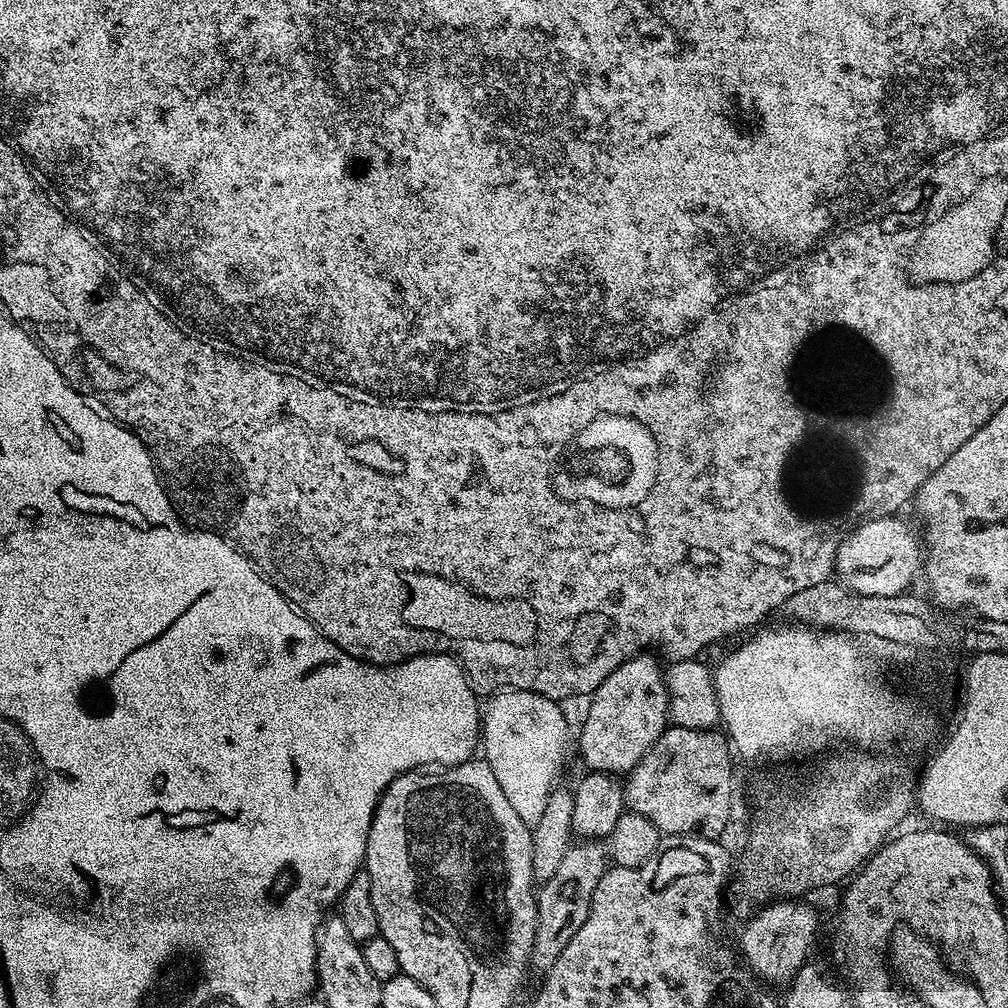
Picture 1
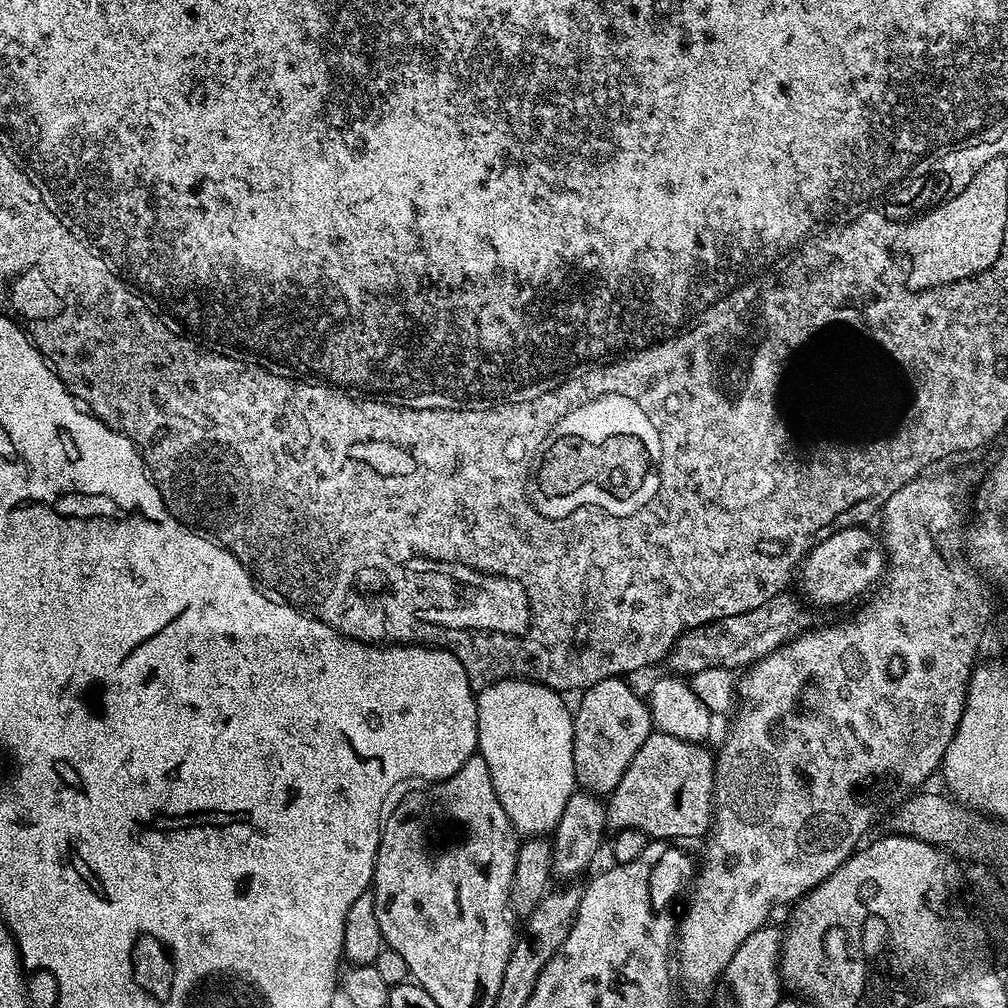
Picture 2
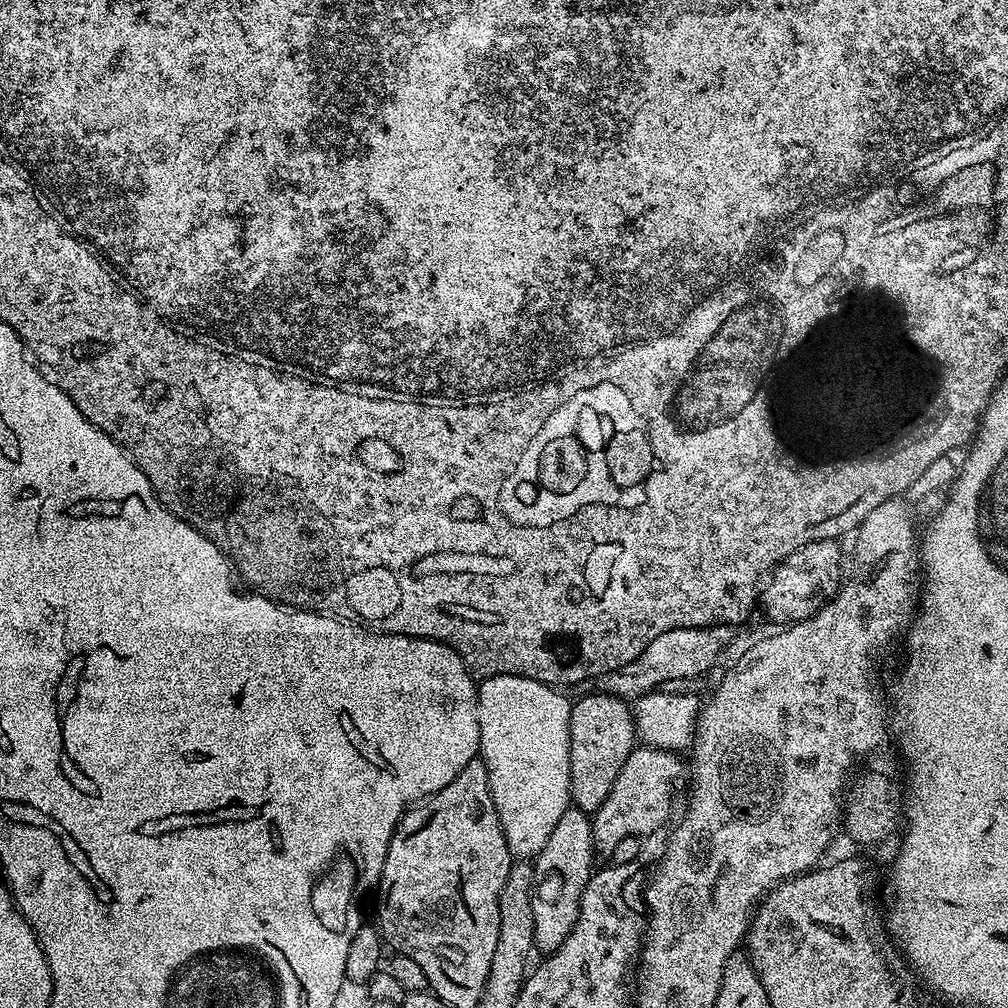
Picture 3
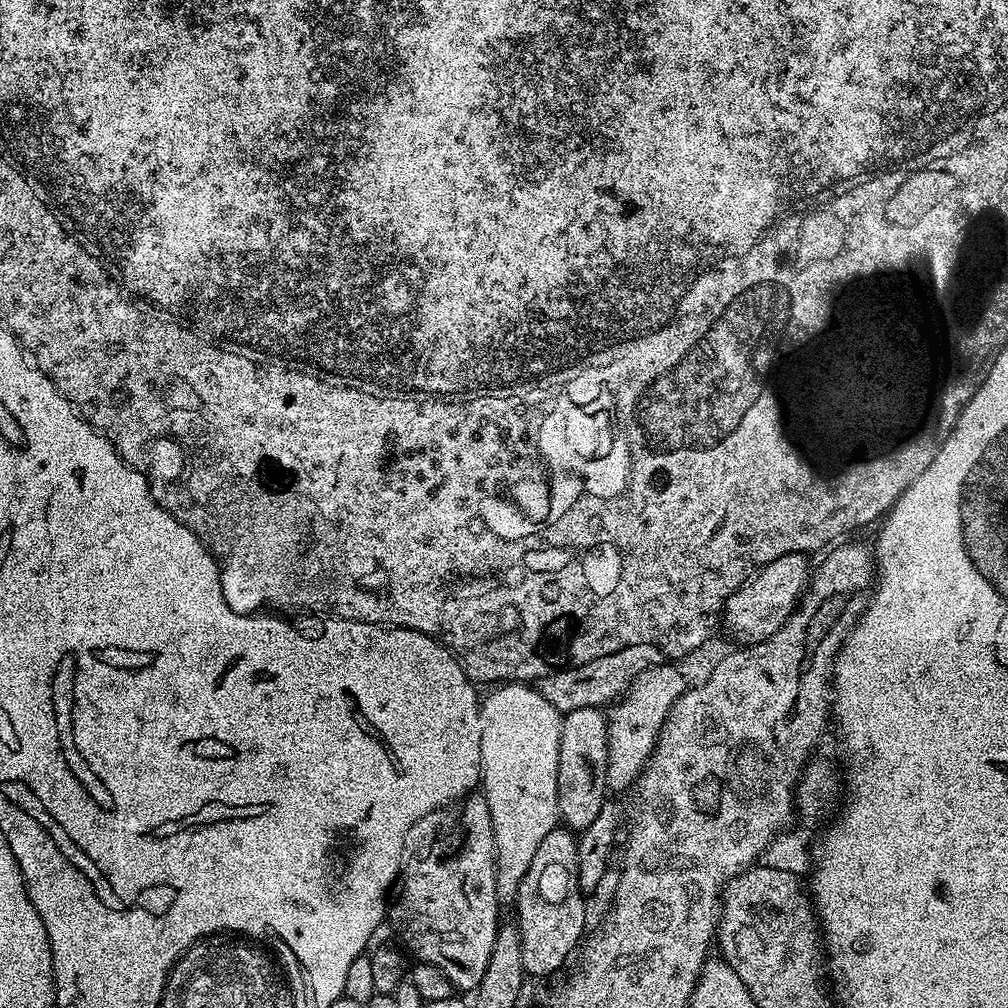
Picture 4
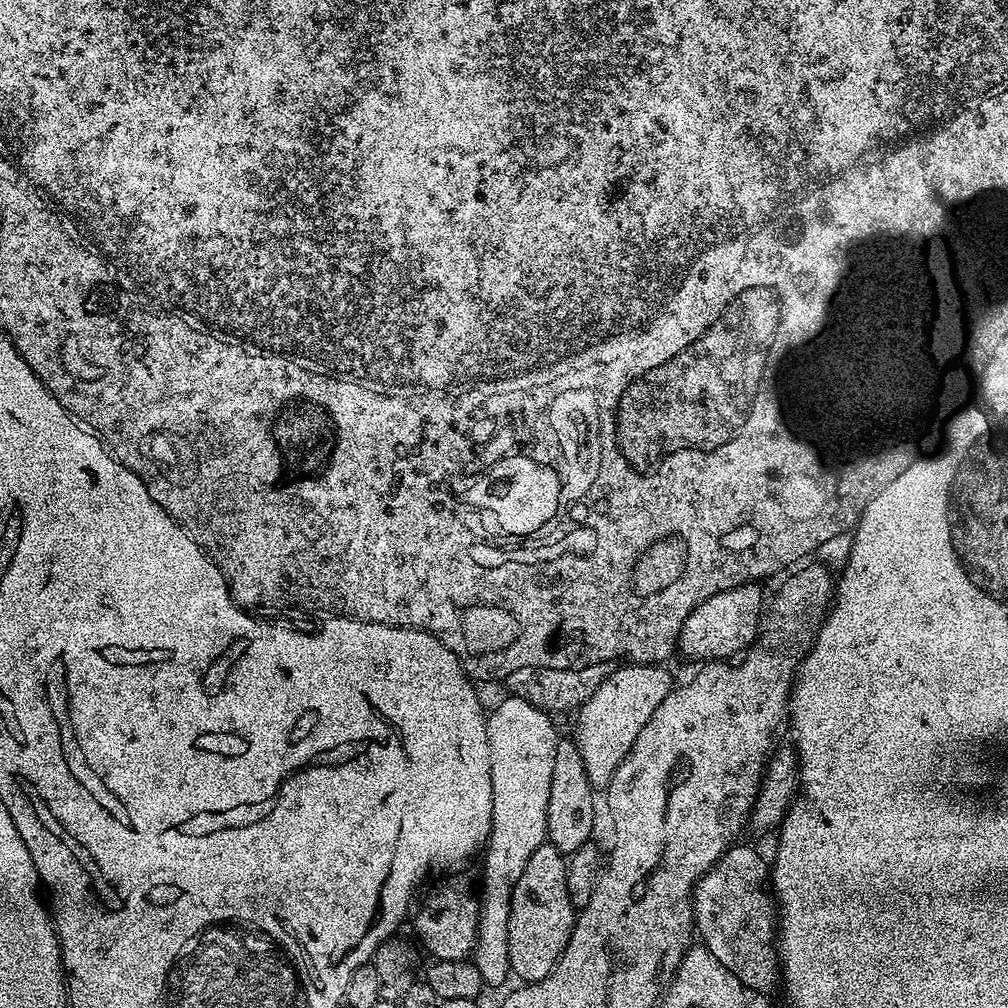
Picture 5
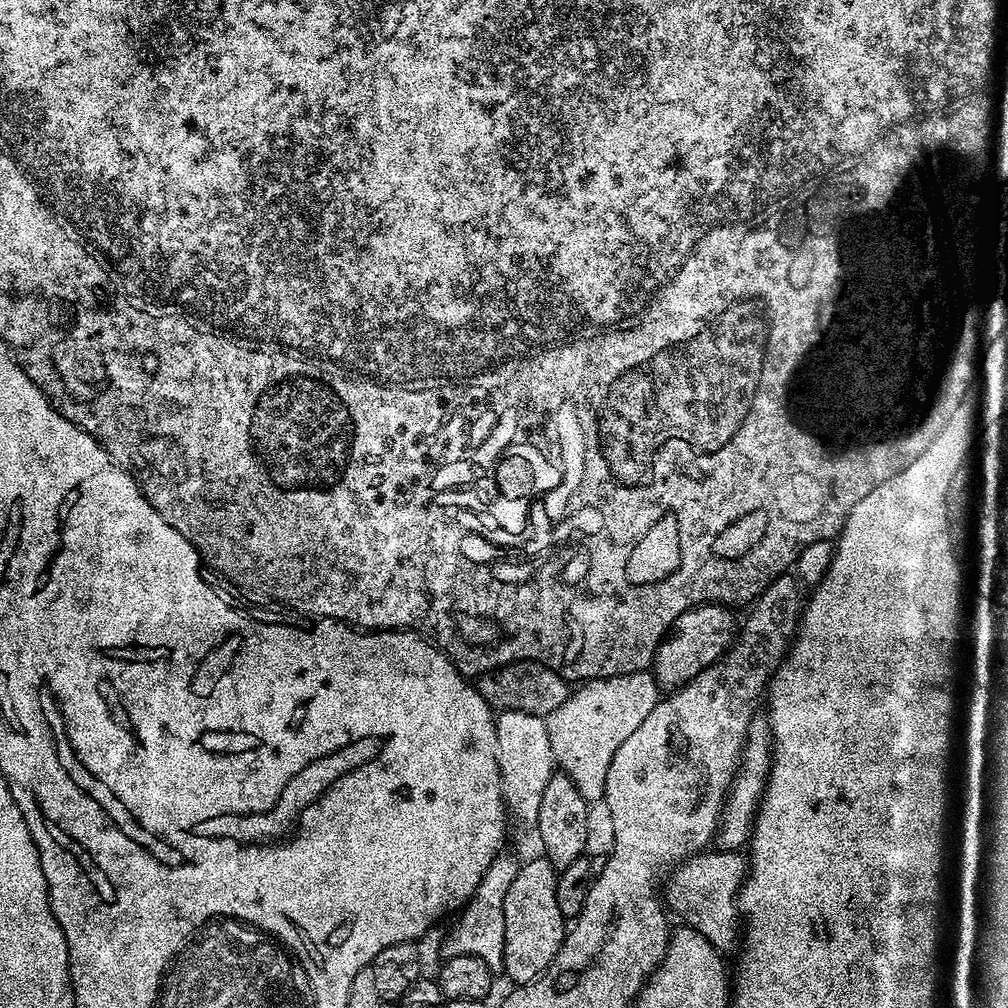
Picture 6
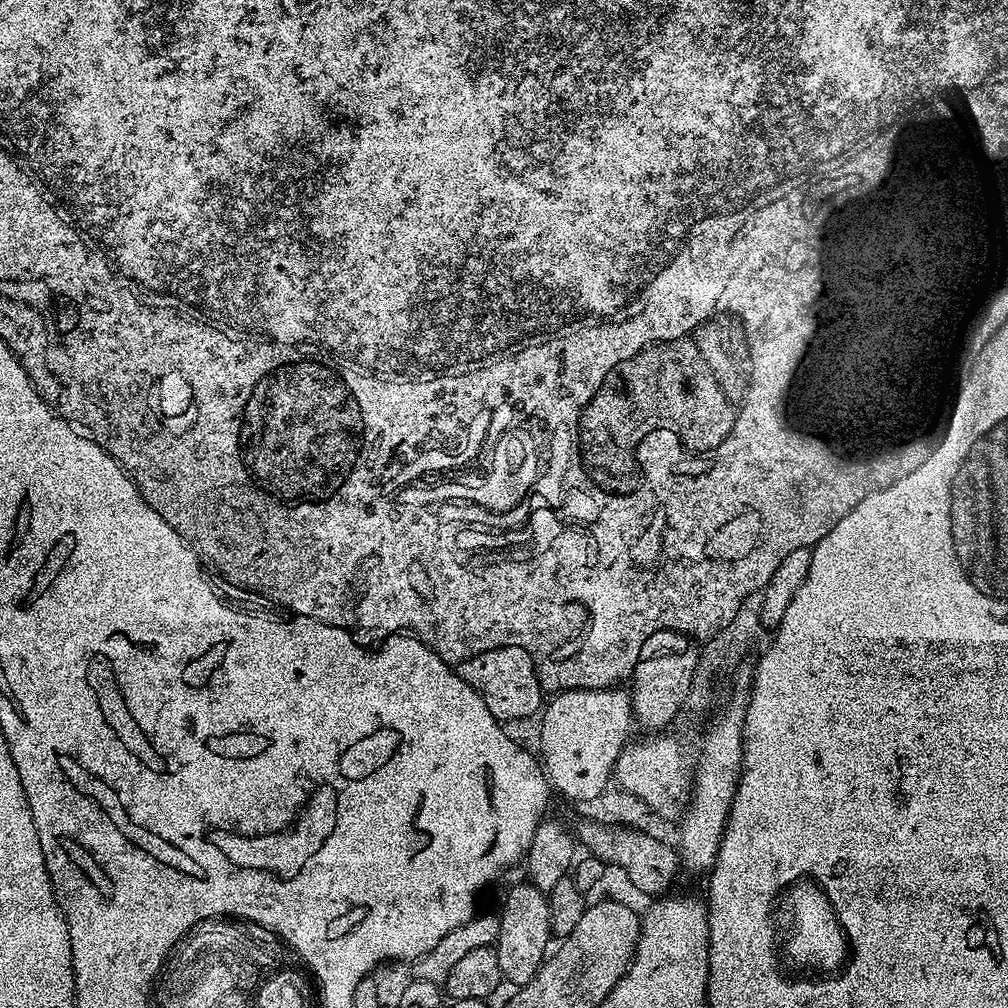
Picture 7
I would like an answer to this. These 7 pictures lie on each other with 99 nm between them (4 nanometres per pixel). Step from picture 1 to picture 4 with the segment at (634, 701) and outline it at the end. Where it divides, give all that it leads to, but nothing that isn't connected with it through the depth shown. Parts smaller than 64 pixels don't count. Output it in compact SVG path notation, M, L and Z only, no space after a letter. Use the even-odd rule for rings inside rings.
M583 708L582 710L574 710L573 712L563 713L560 722L560 741L558 742L558 810L560 811L559 823L563 827L571 830L573 833L579 834L583 832L586 826L590 826L590 822L594 822L594 818L598 818L598 810L602 810L602 806L606 803L606 789L608 788L608 717L599 708Z

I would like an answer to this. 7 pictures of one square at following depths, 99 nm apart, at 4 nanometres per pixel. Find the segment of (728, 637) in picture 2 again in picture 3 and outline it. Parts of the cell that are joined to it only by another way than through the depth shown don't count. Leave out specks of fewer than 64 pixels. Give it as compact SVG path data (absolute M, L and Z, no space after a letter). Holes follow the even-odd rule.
M724 626L710 628L675 628L666 634L658 634L638 658L626 662L621 668L606 672L599 677L598 688L601 692L608 692L617 696L619 700L636 701L647 692L672 686L675 680L692 680L703 672L708 672L716 664L716 659L724 652L728 644L729 629Z

